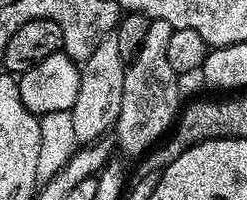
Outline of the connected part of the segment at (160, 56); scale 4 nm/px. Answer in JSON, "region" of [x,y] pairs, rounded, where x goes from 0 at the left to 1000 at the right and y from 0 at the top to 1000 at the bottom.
{"region":[[[619,100],[571,250],[510,325],[502,370],[502,465],[490,495],[490,560],[457,635],[474,740],[514,780],[575,785],[611,755],[648,700],[688,665],[729,555],[729,385],[684,330],[668,240],[696,170],[696,135],[664,100]]]}

